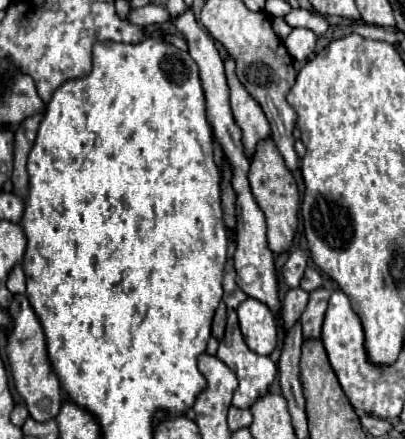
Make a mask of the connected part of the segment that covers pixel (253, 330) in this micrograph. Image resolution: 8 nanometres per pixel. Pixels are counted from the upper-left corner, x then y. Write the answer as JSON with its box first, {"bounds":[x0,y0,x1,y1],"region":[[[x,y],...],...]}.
{"bounds":[237,298,277,356],"region":[[[247,298],[239,304],[237,314],[247,346],[261,356],[269,356],[277,344],[277,324],[273,312],[263,302]]]}

